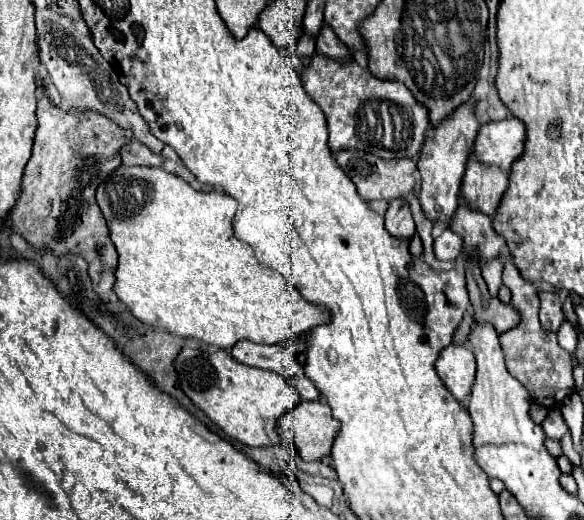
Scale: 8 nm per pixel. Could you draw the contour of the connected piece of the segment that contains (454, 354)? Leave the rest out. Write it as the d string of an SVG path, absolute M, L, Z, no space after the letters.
M451 342L439 352L435 362L437 374L451 394L463 404L471 394L471 384L475 380L475 356L465 344Z

